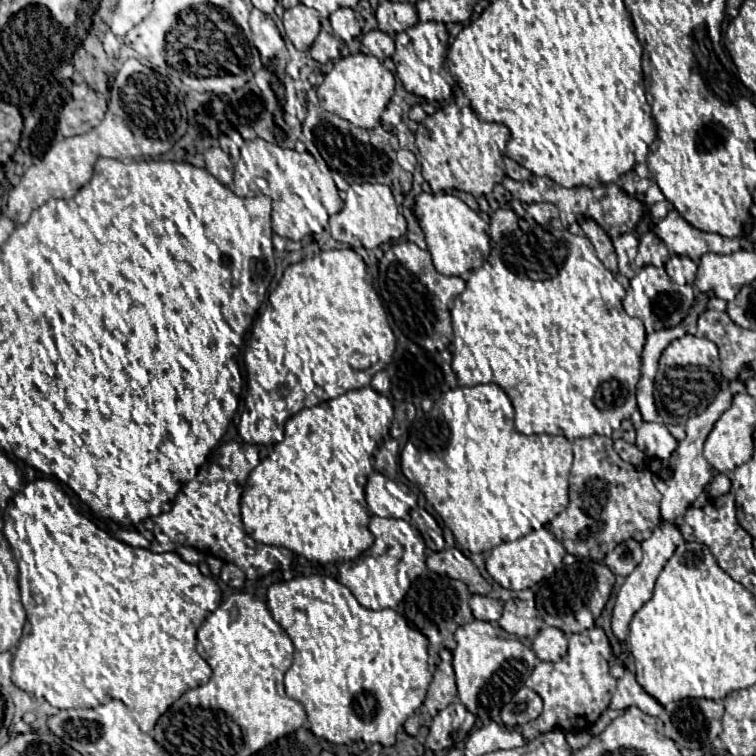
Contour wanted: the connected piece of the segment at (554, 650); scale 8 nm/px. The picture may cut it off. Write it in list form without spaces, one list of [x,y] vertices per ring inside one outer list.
[[[545,626],[533,640],[533,650],[539,660],[557,662],[567,654],[567,636],[559,628]]]

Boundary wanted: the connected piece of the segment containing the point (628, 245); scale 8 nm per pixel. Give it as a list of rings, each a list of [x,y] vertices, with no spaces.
[[[630,232],[623,233],[613,241],[614,250],[617,250],[619,258],[619,274],[633,278],[641,268],[651,264],[641,264],[639,260],[639,238],[642,235],[634,235]]]

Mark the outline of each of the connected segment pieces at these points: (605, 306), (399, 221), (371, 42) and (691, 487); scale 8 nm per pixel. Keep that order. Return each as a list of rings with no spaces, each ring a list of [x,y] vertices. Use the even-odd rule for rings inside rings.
[[[541,226],[531,228],[529,232],[517,230],[513,234],[507,234],[503,240],[495,242],[491,248],[489,258],[483,262],[481,268],[471,272],[471,278],[467,280],[465,292],[455,300],[455,306],[451,310],[451,322],[453,322],[453,336],[455,336],[455,352],[453,352],[453,372],[457,374],[458,385],[475,386],[475,384],[485,384],[485,382],[495,382],[499,384],[507,396],[513,402],[515,408],[515,428],[521,434],[563,434],[569,440],[583,438],[583,436],[593,436],[593,434],[603,434],[611,436],[613,430],[621,426],[623,420],[631,418],[631,414],[637,410],[637,400],[635,400],[635,386],[639,380],[639,368],[641,368],[641,350],[645,344],[645,328],[639,318],[631,318],[623,310],[623,298],[625,298],[625,288],[617,282],[617,278],[601,264],[601,260],[595,256],[593,244],[589,242],[587,236],[575,236],[569,230],[561,232],[547,232]]]
[[[367,182],[351,184],[343,202],[345,202],[343,210],[335,216],[335,220],[343,230],[357,236],[367,250],[377,248],[385,242],[397,242],[407,232],[407,222],[401,216],[389,186],[385,186],[385,184],[367,184]]]
[[[371,30],[369,34],[365,34],[361,50],[367,52],[367,54],[377,56],[379,60],[383,60],[383,58],[387,58],[387,56],[391,56],[395,52],[395,44],[393,44],[393,40],[385,32]]]
[[[746,369],[741,374],[740,379],[729,382],[729,386],[725,386],[717,396],[715,400],[711,402],[711,406],[707,406],[707,410],[695,418],[689,418],[685,422],[685,432],[687,432],[687,438],[683,442],[679,442],[675,454],[671,454],[669,460],[651,460],[649,462],[649,470],[655,472],[653,474],[653,482],[657,486],[657,490],[663,494],[663,500],[661,502],[669,502],[669,504],[661,504],[661,518],[673,522],[673,524],[683,524],[683,516],[685,516],[685,510],[693,504],[693,500],[703,492],[703,488],[709,484],[709,480],[713,478],[713,468],[711,464],[705,460],[703,456],[703,442],[705,438],[709,436],[709,432],[713,430],[715,422],[719,420],[719,416],[731,406],[731,400],[733,400],[733,394],[744,392],[744,381],[753,377],[753,370]]]

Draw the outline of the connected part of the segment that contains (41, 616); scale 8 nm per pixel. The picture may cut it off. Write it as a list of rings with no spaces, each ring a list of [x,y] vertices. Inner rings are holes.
[[[35,480],[23,490],[19,490],[9,506],[3,512],[3,534],[13,554],[17,559],[19,568],[19,588],[21,588],[21,602],[27,612],[27,624],[23,630],[23,638],[19,646],[15,648],[15,660],[13,660],[13,684],[33,696],[45,698],[55,708],[97,708],[99,704],[105,704],[107,700],[121,700],[129,710],[133,710],[133,718],[139,724],[143,732],[151,732],[155,728],[157,718],[187,690],[197,688],[205,684],[211,678],[209,664],[197,654],[195,650],[195,634],[201,626],[201,622],[219,606],[221,602],[221,588],[211,576],[203,576],[195,564],[185,562],[177,552],[151,552],[145,548],[133,548],[125,542],[119,542],[111,538],[105,530],[97,528],[89,518],[85,518],[81,512],[77,512],[71,504],[71,498],[61,490],[61,486],[53,480]]]

